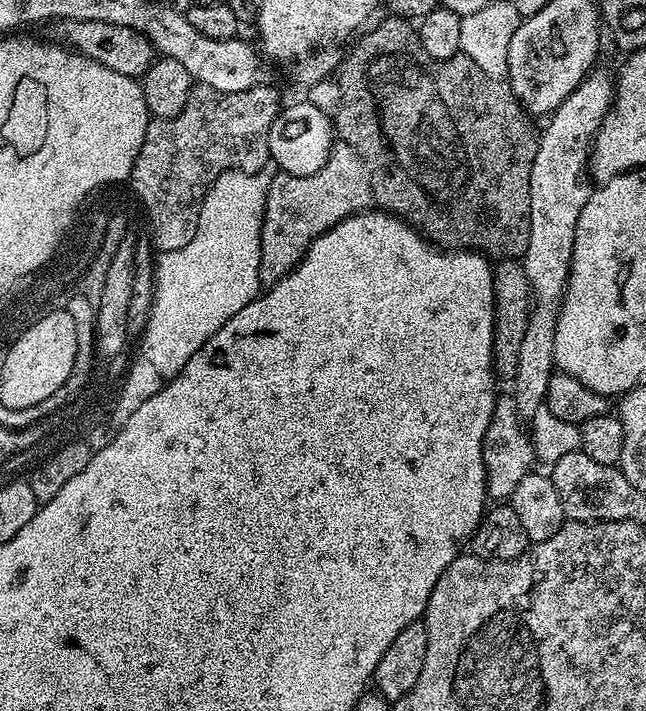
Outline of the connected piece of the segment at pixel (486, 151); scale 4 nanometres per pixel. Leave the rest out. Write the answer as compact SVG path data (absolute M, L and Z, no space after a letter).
M389 15L387 19L388 20L382 21L377 28L370 29L369 32L349 50L348 57L346 57L345 60L343 57L343 59L339 61L338 79L340 82L340 89L342 90L342 106L338 106L338 110L334 117L335 135L339 137L343 143L349 144L349 146L362 158L362 162L366 166L368 177L372 183L373 201L375 201L383 211L392 213L392 215L410 225L411 228L415 230L415 232L420 233L425 240L444 250L479 250L483 255L489 258L523 257L526 246L530 242L530 170L532 169L532 163L534 162L534 154L538 154L538 142L540 141L538 128L535 128L535 126L532 125L532 123L534 123L533 117L522 107L522 105L520 105L520 99L513 94L512 88L507 82L490 78L490 74L484 73L475 62L470 62L470 58L463 54L455 56L454 58L446 58L445 60L430 58L430 54L426 54L426 50L422 50L419 31L417 31L407 19L393 15Z

